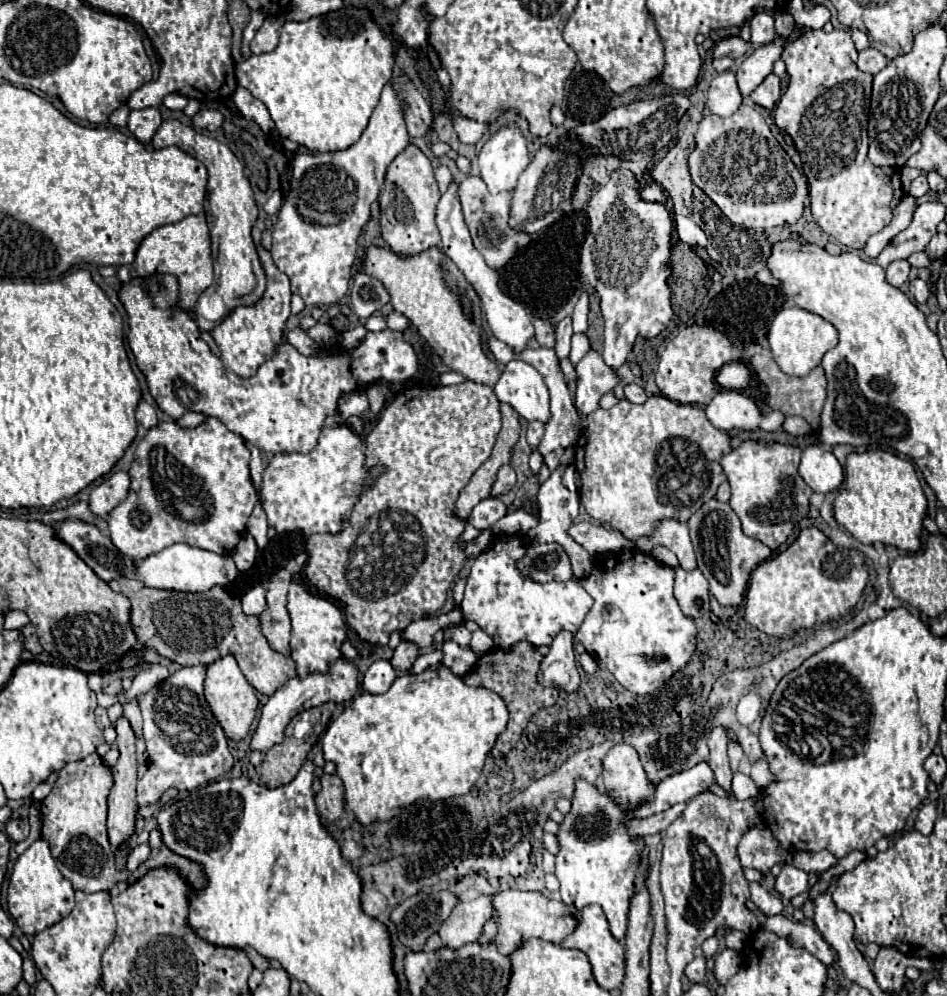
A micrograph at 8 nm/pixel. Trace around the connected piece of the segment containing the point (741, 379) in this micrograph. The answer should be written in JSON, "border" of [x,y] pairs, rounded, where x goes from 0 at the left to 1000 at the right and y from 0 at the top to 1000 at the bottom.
{"border":[[[785,361],[770,363],[759,369],[755,384],[766,392],[789,392],[795,384],[795,371]]]}

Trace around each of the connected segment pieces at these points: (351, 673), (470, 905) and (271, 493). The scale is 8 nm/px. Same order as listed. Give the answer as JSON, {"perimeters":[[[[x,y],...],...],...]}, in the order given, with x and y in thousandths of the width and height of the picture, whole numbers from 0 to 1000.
{"perimeters":[[[[358,663],[347,671],[347,677],[326,677],[324,681],[307,681],[297,693],[293,693],[288,699],[284,699],[282,707],[276,711],[276,719],[273,719],[273,727],[271,733],[265,741],[265,753],[273,753],[273,755],[282,755],[286,749],[295,747],[299,743],[299,735],[303,731],[303,727],[307,725],[309,719],[314,719],[320,713],[326,713],[331,709],[337,709],[341,705],[356,705],[356,707],[366,707],[373,697],[379,691],[379,683],[377,683],[377,671],[373,665],[369,663]]],[[[506,900],[495,906],[485,906],[476,920],[466,928],[464,940],[470,950],[483,954],[495,946],[506,944],[510,928],[523,918],[518,900]]],[[[366,428],[356,430],[341,430],[337,438],[337,446],[328,456],[295,456],[288,458],[288,462],[282,466],[278,476],[278,500],[280,500],[280,514],[284,520],[284,528],[288,528],[293,534],[307,534],[318,532],[322,538],[328,538],[333,534],[356,534],[366,528],[364,520],[371,516],[373,506],[379,498],[379,494],[396,482],[398,476],[402,476],[402,468],[385,472],[385,454],[383,454],[383,442]]]]}

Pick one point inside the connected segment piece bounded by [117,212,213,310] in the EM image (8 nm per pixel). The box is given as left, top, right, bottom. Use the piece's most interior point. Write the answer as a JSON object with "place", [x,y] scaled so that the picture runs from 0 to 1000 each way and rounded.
{"place":[192,249]}

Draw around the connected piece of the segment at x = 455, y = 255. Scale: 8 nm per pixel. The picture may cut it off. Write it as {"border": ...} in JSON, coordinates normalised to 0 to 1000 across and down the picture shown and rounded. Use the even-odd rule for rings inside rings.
{"border":[[[476,181],[470,195],[466,197],[464,205],[461,205],[461,213],[459,213],[459,225],[466,233],[466,251],[489,271],[489,275],[493,277],[493,281],[499,285],[499,289],[504,291],[508,303],[510,303],[510,311],[516,323],[516,329],[521,333],[521,337],[529,343],[533,343],[544,355],[550,355],[559,341],[563,339],[563,325],[561,325],[561,315],[556,313],[554,307],[546,305],[544,301],[540,301],[537,297],[533,297],[527,287],[525,287],[525,273],[518,271],[512,261],[508,259],[508,255],[504,253],[504,249],[497,243],[495,231],[489,223],[489,213],[487,213],[487,203],[485,203],[485,195],[483,195],[483,183]]]}

